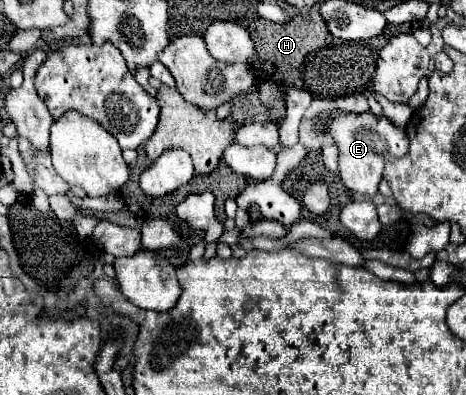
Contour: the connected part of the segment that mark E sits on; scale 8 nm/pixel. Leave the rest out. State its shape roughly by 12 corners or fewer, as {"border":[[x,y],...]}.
{"border":[[324,111],[344,187],[376,195],[382,169],[408,151],[384,115]]}

